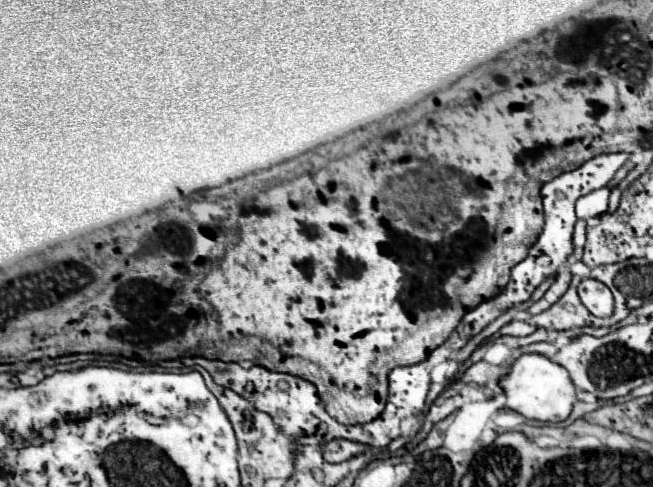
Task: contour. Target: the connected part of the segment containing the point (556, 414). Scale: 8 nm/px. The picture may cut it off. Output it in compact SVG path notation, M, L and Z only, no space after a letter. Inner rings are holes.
M521 355L509 369L507 375L499 379L503 395L507 395L507 409L521 413L527 419L537 419L545 423L565 421L571 413L575 401L575 385L571 383L567 371L543 355Z

